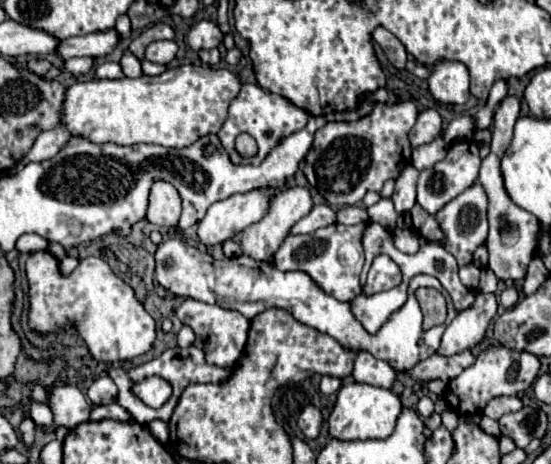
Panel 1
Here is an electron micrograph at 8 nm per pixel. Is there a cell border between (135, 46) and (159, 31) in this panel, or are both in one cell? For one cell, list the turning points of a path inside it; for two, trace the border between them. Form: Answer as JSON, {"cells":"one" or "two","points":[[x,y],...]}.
{"cells":"one","points":[[146,37]]}

